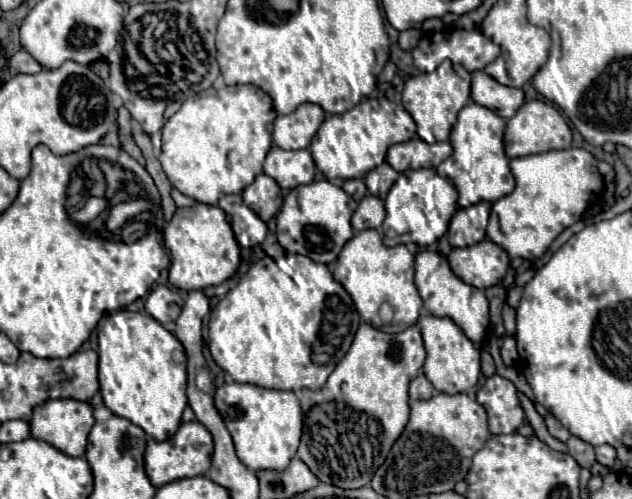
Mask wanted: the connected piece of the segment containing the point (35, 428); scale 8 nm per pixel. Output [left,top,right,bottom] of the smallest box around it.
[30,400,94,456]

